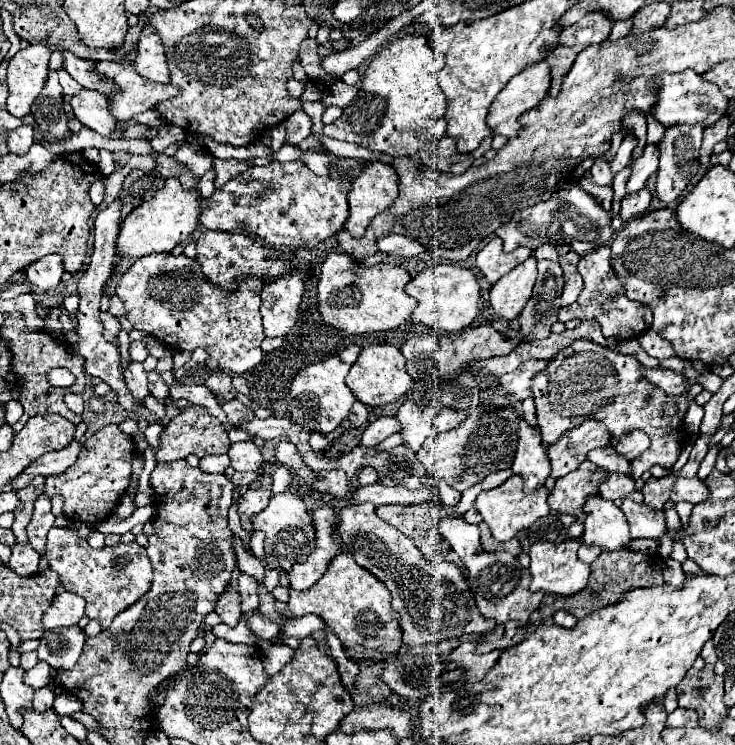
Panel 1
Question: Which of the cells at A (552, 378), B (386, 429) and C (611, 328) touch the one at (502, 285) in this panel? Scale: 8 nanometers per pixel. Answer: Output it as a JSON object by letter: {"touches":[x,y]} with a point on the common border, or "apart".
{"A":"apart","B":"apart","C":"apart"}

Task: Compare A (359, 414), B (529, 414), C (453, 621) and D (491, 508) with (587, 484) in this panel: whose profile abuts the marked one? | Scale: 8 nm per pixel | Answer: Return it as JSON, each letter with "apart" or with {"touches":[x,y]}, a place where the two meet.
{"A":"apart","B":"apart","C":"apart","D":{"touches":[548,502]}}

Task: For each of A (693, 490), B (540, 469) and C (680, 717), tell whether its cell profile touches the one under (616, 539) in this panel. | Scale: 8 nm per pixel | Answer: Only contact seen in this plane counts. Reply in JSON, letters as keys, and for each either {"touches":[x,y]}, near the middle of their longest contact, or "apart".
{"A":"apart","B":"apart","C":"apart"}

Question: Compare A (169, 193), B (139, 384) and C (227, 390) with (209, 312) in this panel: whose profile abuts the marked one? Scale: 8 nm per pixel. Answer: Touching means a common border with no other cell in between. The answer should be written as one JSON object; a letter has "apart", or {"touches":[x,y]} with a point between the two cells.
{"A":{"touches":[151,254]},"B":"apart","C":{"touches":[222,369]}}

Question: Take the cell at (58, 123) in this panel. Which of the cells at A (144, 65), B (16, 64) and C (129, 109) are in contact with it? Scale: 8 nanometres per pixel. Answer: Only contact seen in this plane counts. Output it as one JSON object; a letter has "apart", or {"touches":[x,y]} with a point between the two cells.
{"A":"apart","B":{"touches":[40,92]},"C":"apart"}

